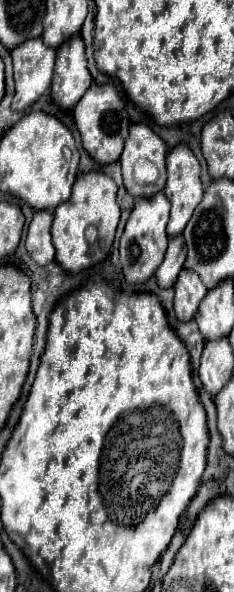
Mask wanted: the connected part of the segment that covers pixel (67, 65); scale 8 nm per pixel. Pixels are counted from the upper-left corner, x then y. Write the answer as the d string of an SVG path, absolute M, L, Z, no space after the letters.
M76 34L56 50L56 66L50 90L52 102L62 110L72 110L90 84L92 76L86 64L84 42Z

